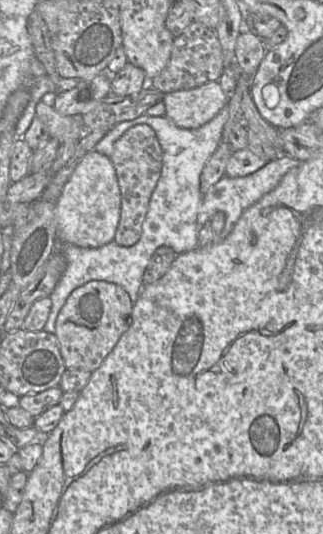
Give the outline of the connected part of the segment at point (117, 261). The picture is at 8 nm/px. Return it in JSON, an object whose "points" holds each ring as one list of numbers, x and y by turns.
{"points":[[227,103,211,121,197,129,180,128,166,116,147,115,120,122,108,129,107,134,92,150,110,157,115,142,129,128,139,124,150,126,155,131,163,152,161,176,149,201,149,209,142,226,142,235,135,245,124,247,111,241,98,248,82,248,73,244,62,246,67,266,49,296,51,309,43,331,55,333,56,319,69,295,76,288,93,280,106,281,121,286,135,303,144,287,142,281,144,271,158,248,170,247,177,255,194,250,198,247,198,228,202,227,218,212,225,214,225,225,220,236,213,239,213,244,221,243,231,233,242,214,250,206,275,189,290,170,302,163,281,152,278,158,267,162,262,168,250,175,236,178,224,176,203,196,200,191,201,172,207,160,221,143,223,128,229,115]]}

